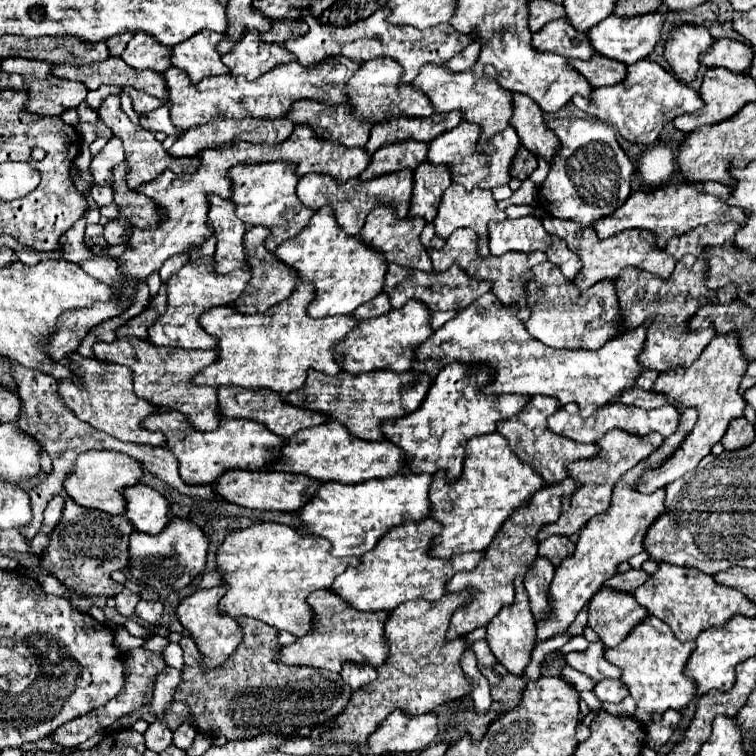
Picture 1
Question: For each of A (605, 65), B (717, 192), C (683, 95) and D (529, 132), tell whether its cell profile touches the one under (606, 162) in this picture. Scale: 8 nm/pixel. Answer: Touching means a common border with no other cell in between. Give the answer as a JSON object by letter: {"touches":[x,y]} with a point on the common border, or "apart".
{"A":"apart","B":{"touches":[614,210]},"C":{"touches":[606,123]},"D":{"touches":[555,136]}}

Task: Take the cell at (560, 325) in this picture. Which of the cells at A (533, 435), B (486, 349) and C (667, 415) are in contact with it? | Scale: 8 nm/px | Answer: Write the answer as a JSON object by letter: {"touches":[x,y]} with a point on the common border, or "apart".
{"A":"apart","B":{"touches":[564,348]},"C":"apart"}

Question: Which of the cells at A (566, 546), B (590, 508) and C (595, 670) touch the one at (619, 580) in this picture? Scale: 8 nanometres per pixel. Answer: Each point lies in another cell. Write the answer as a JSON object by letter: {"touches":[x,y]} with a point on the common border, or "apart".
{"A":"apart","B":"apart","C":"apart"}

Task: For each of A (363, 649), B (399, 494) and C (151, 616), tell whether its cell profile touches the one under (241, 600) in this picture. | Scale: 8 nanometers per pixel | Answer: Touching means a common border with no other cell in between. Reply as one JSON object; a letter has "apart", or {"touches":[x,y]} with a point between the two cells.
{"A":{"touches":[312,609]},"B":{"touches":[329,544]},"C":"apart"}

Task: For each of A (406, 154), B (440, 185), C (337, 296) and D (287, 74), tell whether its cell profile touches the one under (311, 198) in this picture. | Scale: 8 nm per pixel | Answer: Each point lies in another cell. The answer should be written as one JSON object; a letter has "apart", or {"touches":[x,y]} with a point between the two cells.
{"A":{"touches":[385,173]},"B":{"touches":[412,192]},"C":{"touches":[336,220]},"D":"apart"}

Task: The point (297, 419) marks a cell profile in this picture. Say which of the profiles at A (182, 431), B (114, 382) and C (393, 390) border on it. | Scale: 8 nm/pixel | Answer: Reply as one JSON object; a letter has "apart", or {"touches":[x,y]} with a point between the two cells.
{"A":{"touches":[259,422]},"B":"apart","C":{"touches":[305,408]}}

